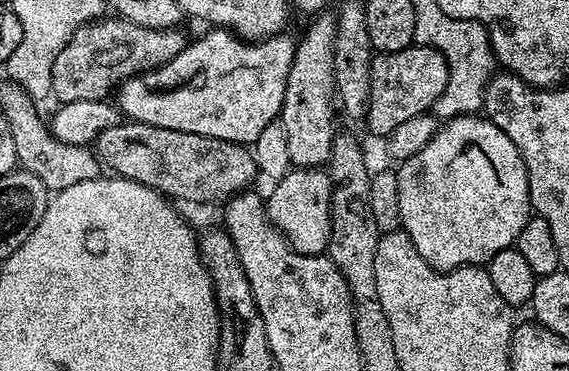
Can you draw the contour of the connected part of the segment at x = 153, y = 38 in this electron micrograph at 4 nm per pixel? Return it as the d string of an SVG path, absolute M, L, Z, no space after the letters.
M104 16L89 22L73 35L69 44L65 44L65 48L61 48L61 52L53 60L51 94L59 97L60 103L73 100L104 100L111 89L112 93L127 79L135 77L136 74L142 74L144 70L155 70L169 60L173 60L173 56L180 54L185 45L185 37L183 38L181 31L182 29L179 28L169 30L145 28L141 24L133 24L127 18L118 16Z

